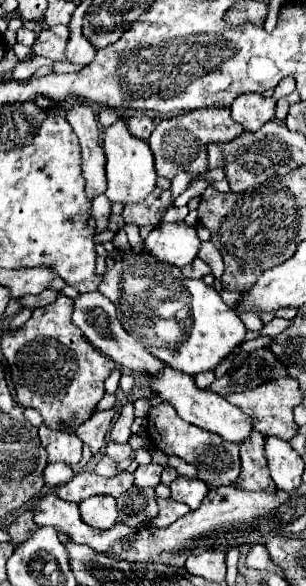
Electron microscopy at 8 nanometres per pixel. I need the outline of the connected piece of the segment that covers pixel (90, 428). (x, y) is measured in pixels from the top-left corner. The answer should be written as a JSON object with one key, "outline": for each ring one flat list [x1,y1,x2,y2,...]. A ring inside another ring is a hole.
{"outline":[[114,410,96,412,96,414,92,414,82,426,69,430,69,433,76,434,84,444,90,446,92,454,96,454,96,452,104,446,104,442,106,442,108,428,110,428,110,422,112,422,114,414,116,414]]}

